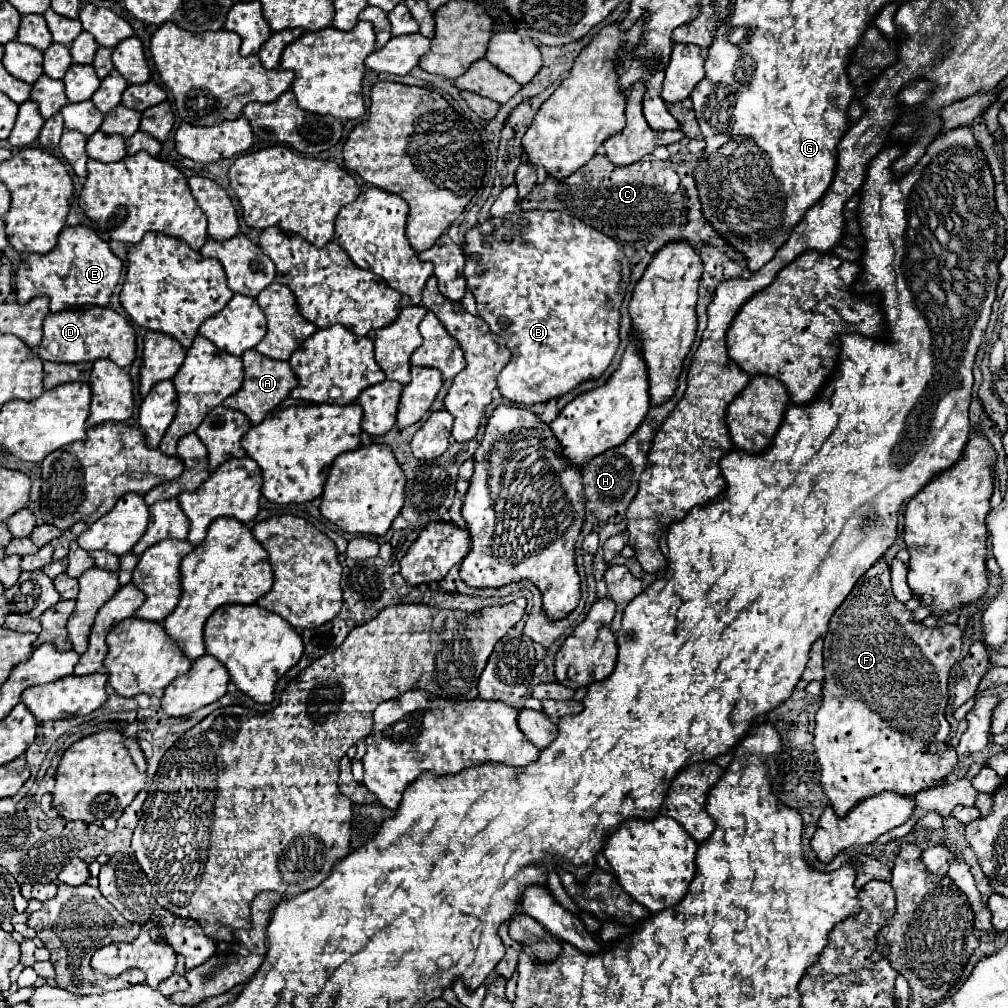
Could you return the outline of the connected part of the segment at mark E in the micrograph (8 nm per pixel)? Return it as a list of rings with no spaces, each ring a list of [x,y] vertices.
[[[66,226],[60,232],[60,242],[48,254],[28,254],[16,272],[16,302],[26,304],[44,294],[50,302],[50,312],[62,312],[84,306],[106,306],[122,272],[122,260],[110,250],[108,242],[88,226]]]

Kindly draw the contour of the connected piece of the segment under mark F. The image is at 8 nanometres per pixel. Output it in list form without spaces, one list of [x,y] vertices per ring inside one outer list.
[[[884,556],[854,584],[852,592],[848,598],[840,604],[840,608],[834,612],[830,620],[828,634],[824,636],[824,670],[826,676],[822,680],[822,704],[816,712],[816,728],[814,728],[814,748],[816,756],[822,768],[820,784],[824,794],[828,796],[834,812],[838,816],[846,816],[846,812],[860,802],[860,798],[878,794],[882,790],[894,790],[898,794],[916,794],[924,788],[934,786],[938,780],[942,780],[946,774],[952,772],[952,768],[958,762],[958,754],[954,746],[948,746],[946,738],[950,734],[950,724],[946,720],[946,706],[948,706],[948,678],[952,666],[960,660],[960,650],[962,650],[962,632],[956,624],[946,624],[946,626],[936,626],[936,628],[926,628],[922,622],[912,620],[912,610],[906,608],[906,604],[898,602],[896,596],[892,594],[890,588],[890,566],[886,564]]]

